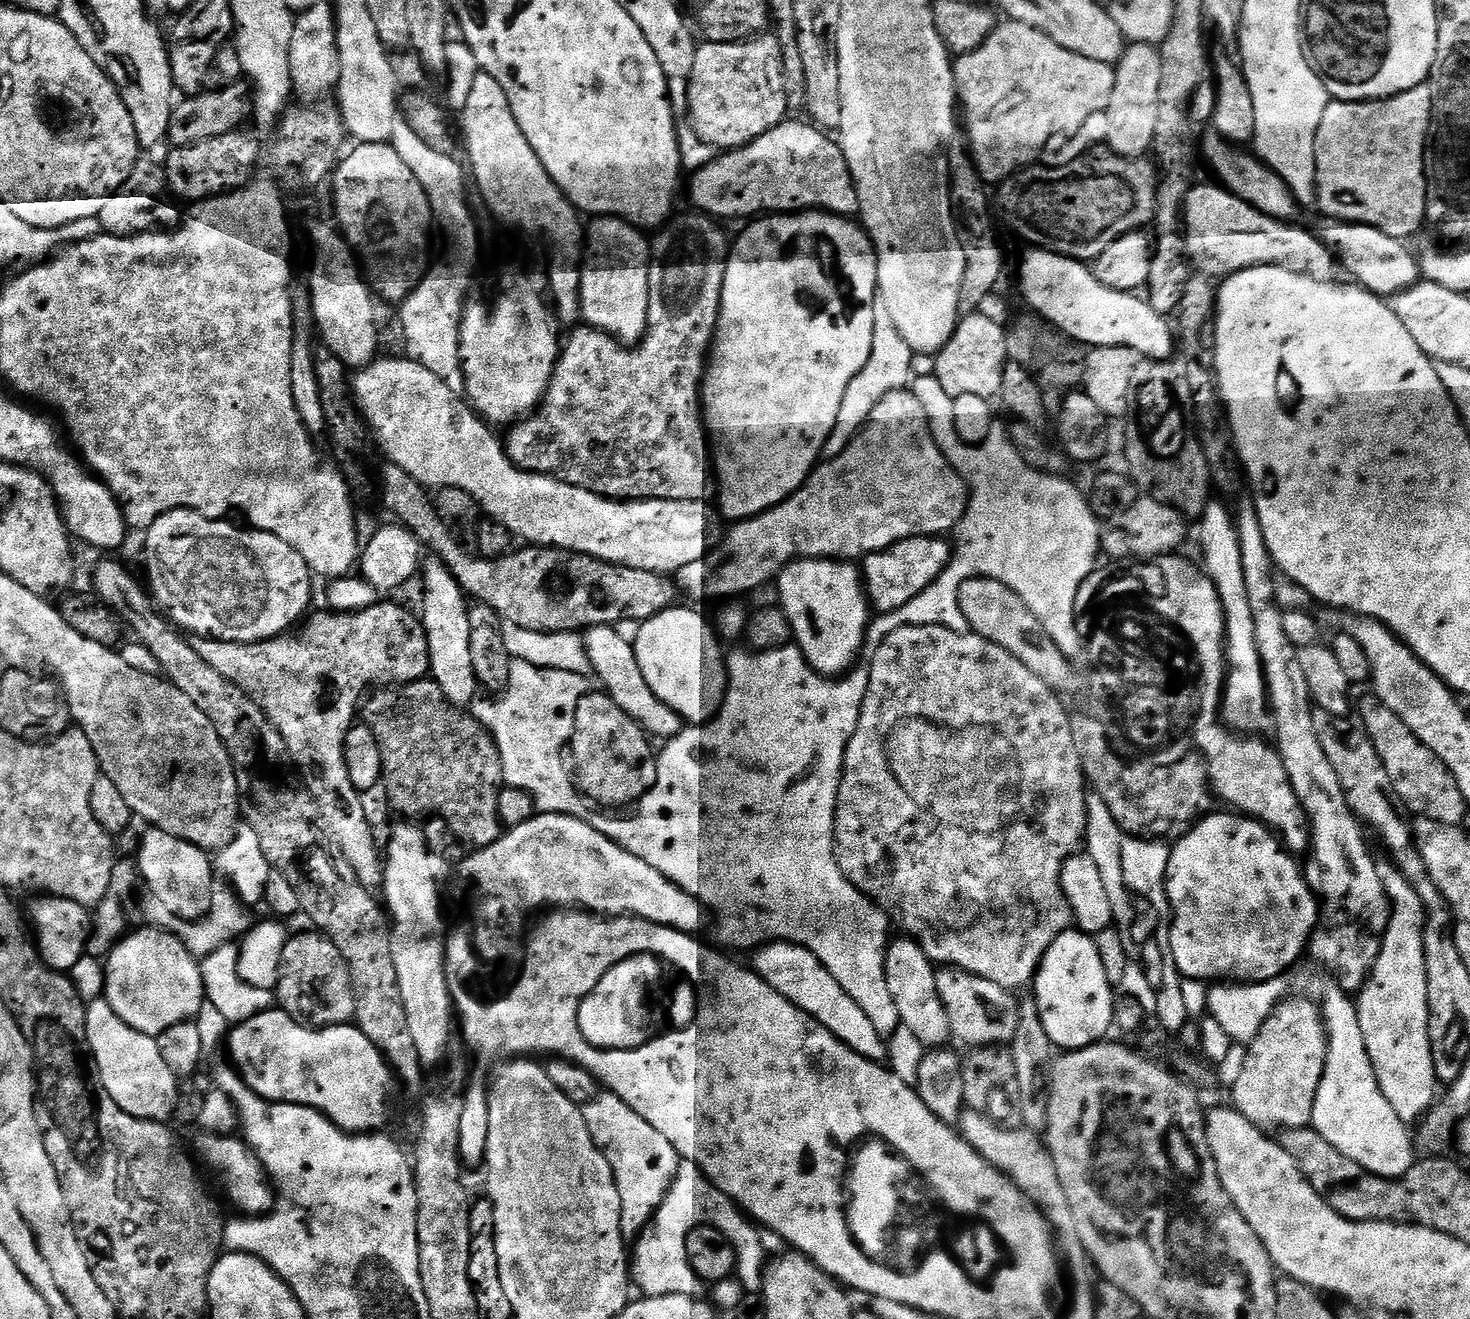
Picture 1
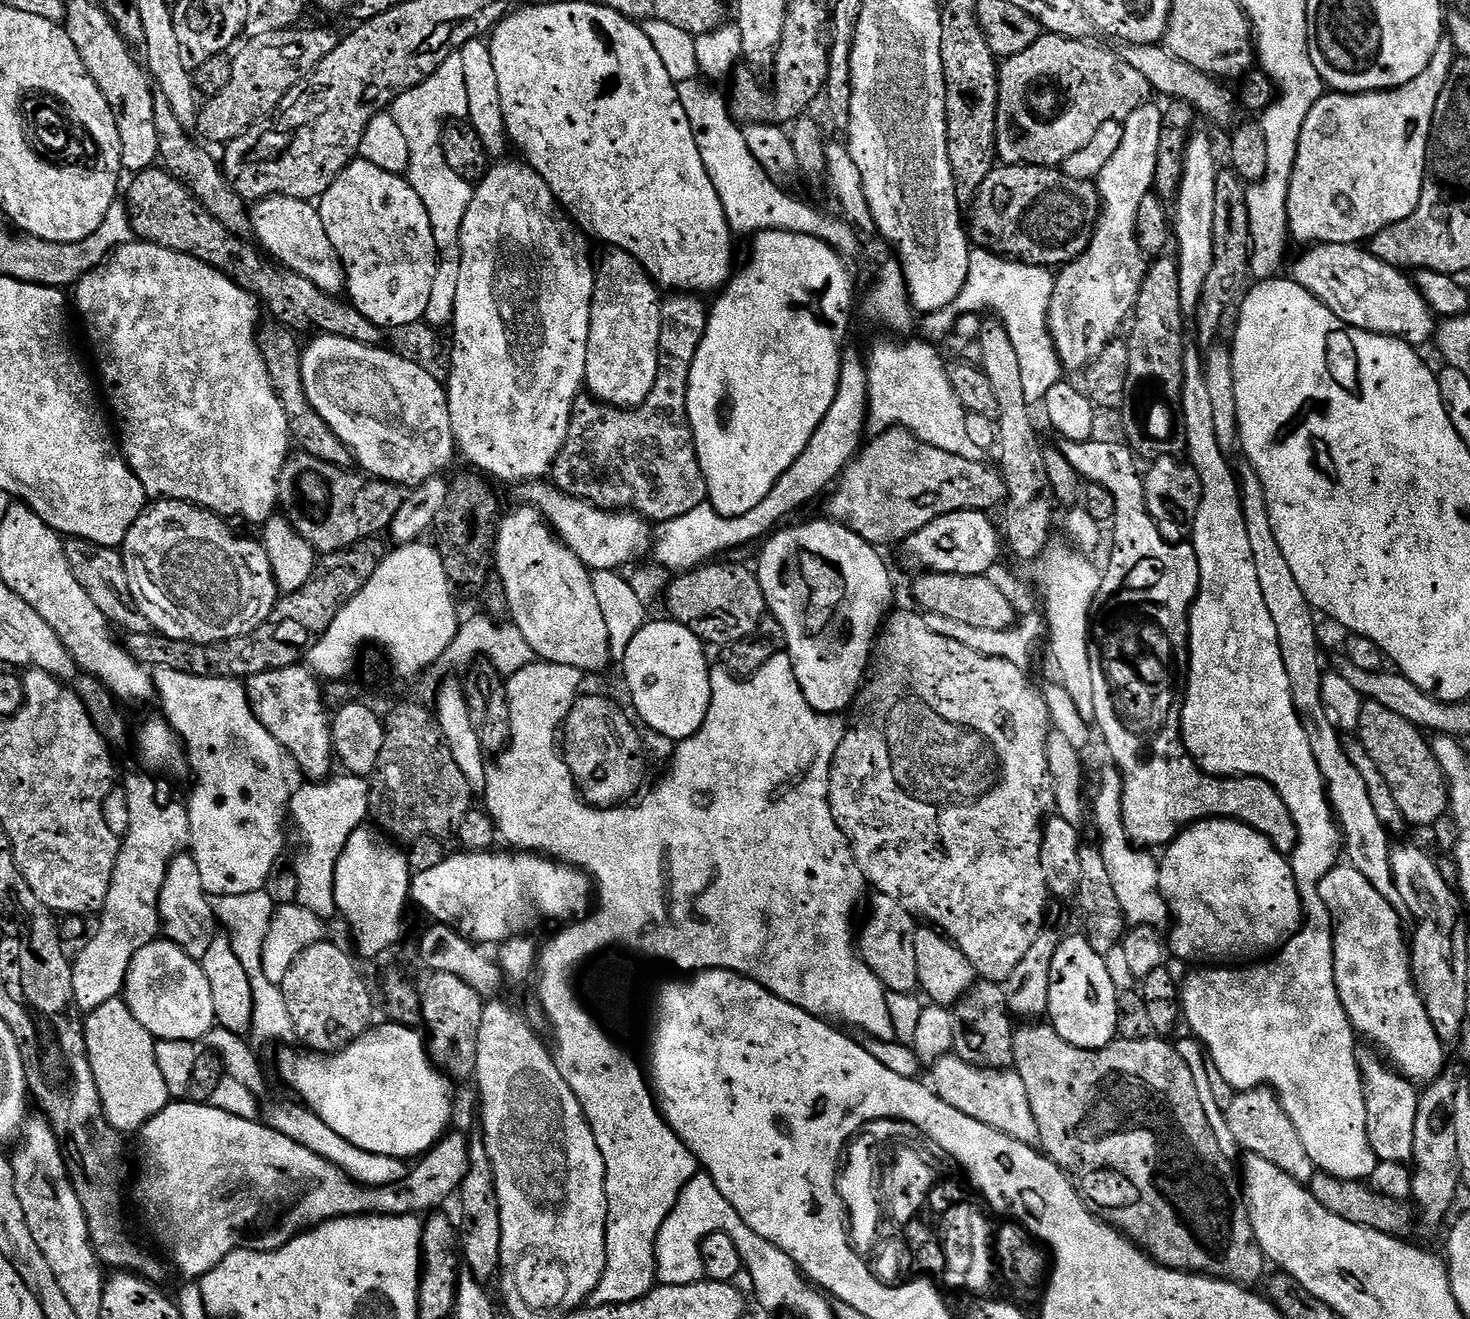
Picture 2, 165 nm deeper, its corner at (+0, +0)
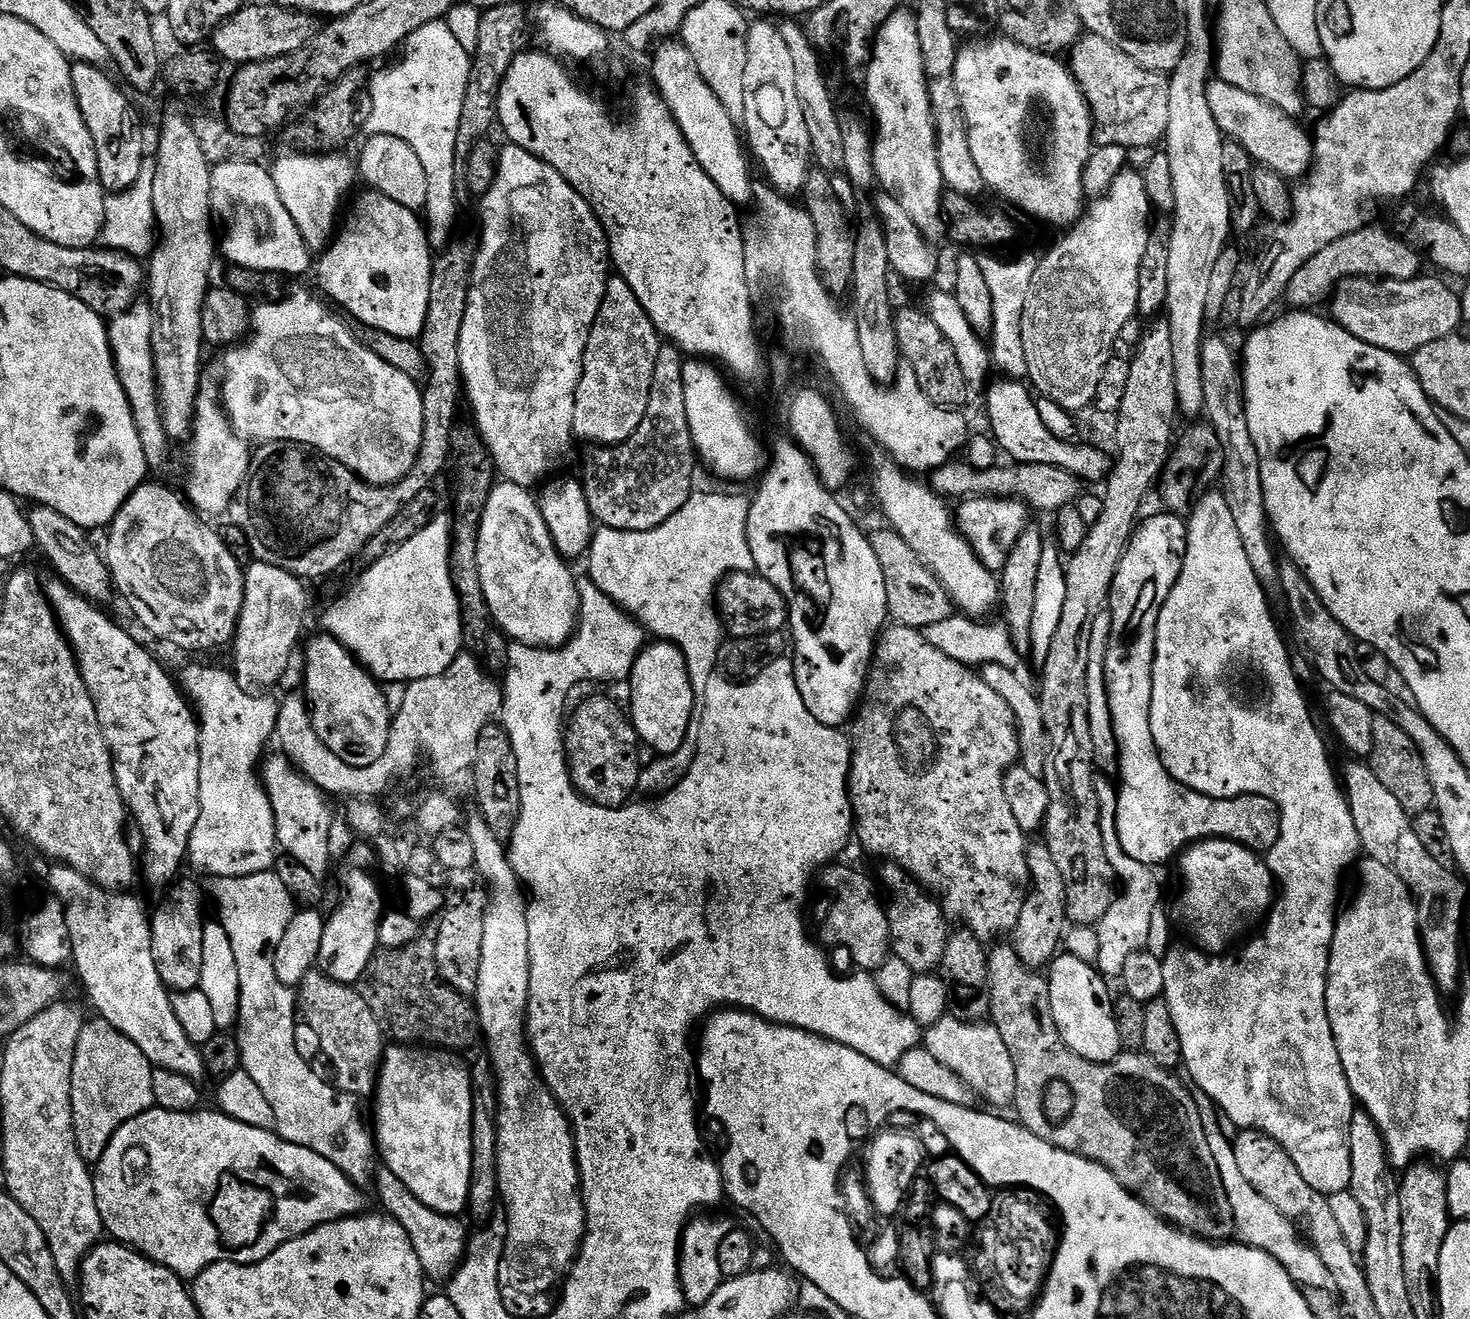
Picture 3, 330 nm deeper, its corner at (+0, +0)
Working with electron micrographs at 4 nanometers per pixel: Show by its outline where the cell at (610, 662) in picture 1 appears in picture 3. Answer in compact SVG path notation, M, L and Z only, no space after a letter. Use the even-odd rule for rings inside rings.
M507 482L497 483L492 489L490 498L484 507L484 513L480 519L480 533L478 534L478 574L482 574L482 590L488 603L488 609L492 615L495 627L508 638L509 641L518 644L528 644L532 648L558 648L562 644L567 644L572 639L578 627L578 613L580 612L580 595L576 589L577 577L572 576L568 569L569 561L561 556L560 552L554 546L554 538L550 538L550 530L542 518L542 510L537 497L529 489L510 484Z

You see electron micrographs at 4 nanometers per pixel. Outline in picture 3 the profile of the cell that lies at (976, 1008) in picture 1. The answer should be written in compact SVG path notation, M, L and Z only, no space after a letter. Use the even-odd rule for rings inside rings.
M891 862L885 863L883 867L880 876L884 879L883 891L886 893L890 938L892 939L891 955L902 958L902 962L906 962L906 966L910 966L912 972L931 973L939 969L942 958L946 954L950 920L941 908L941 901L929 895L904 869Z

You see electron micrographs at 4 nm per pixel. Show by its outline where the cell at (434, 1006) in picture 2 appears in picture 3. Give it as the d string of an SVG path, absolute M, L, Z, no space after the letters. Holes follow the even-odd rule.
M483 887L468 888L447 908L448 905L439 913L440 925L434 933L438 970L451 988L472 998L478 986L478 970L482 970L482 934L486 927L488 893Z

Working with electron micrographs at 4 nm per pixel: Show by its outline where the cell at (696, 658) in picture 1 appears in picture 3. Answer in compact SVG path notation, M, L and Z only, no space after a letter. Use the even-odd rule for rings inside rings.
M655 641L649 643L647 647L645 647L644 651L639 653L635 659L636 661L632 664L632 716L630 712L630 723L632 727L635 728L636 735L642 741L642 744L644 740L645 746L648 748L653 748L653 750L656 751L656 754L659 754L660 756L669 756L670 754L674 754L678 750L678 746L682 746L682 742L686 737L688 737L688 735L690 735L690 729L694 724L694 713L698 708L698 693L692 689L690 674L686 670L686 662L682 658L682 654L675 646L673 646L673 644L668 641Z

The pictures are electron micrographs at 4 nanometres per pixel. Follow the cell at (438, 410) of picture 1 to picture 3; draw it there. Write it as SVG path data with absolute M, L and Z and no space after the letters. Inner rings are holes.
M300 288L297 292L290 293L285 300L278 301L277 304L260 304L252 308L250 338L229 347L225 351L228 353L224 356L224 372L228 375L228 381L222 384L223 403L234 421L236 431L249 441L271 442L273 440L289 440L295 444L305 444L308 448L316 448L322 454L342 462L342 466L346 466L354 474L358 474L368 484L382 484L385 486L396 484L414 466L424 441L424 423L422 422L424 394L421 385L417 381L410 379L406 374L402 374L402 370L394 370L394 366L390 366L390 362L382 362L382 358L378 358L378 354L370 351L358 339L357 333L355 331L351 332L335 316L337 313L315 291L313 292L307 292L306 289Z

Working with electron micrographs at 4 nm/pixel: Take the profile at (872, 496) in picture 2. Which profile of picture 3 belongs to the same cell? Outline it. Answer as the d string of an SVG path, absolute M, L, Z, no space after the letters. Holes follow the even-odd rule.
M944 462L930 479L930 486L938 495L945 498L979 498L981 496L999 496L1023 500L1029 509L1055 514L1062 508L1075 505L1082 495L1082 481L1072 473L1058 466L1001 463L995 468L973 468L967 462Z

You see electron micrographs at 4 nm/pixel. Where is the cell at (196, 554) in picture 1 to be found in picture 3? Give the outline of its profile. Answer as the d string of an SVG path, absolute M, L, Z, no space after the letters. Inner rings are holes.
M140 484L107 529L106 559L115 591L124 595L123 603L158 637L196 653L203 648L227 645L236 635L243 608L246 568L236 561L227 542L207 524L209 521L197 515L189 501L181 493L180 496L164 484Z

